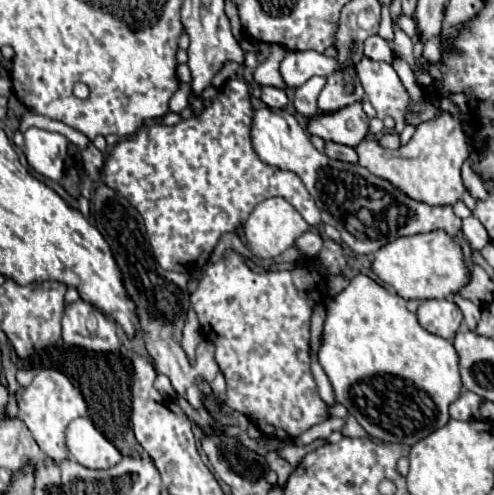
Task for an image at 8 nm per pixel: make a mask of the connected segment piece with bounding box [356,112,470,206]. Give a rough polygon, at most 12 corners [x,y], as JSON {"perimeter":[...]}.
{"perimeter":[[448,112],[384,150],[366,138],[360,166],[402,194],[452,206],[470,146]]}

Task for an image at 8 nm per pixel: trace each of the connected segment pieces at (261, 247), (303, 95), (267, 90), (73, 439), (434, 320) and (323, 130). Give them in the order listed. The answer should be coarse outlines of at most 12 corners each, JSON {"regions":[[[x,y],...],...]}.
{"regions":[[[268,198],[244,224],[246,246],[274,260],[310,224],[284,198]],[[312,76],[294,92],[294,108],[312,118],[326,78]],[[262,86],[262,102],[286,108],[288,96],[282,88]],[[90,418],[68,426],[68,450],[90,470],[108,470],[120,450]],[[424,300],[416,312],[424,330],[452,340],[462,312],[450,300]],[[356,102],[316,114],[308,128],[326,142],[356,148],[370,118]]]}

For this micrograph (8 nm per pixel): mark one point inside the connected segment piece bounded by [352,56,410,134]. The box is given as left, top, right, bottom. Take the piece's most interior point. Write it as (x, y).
(385, 91)

